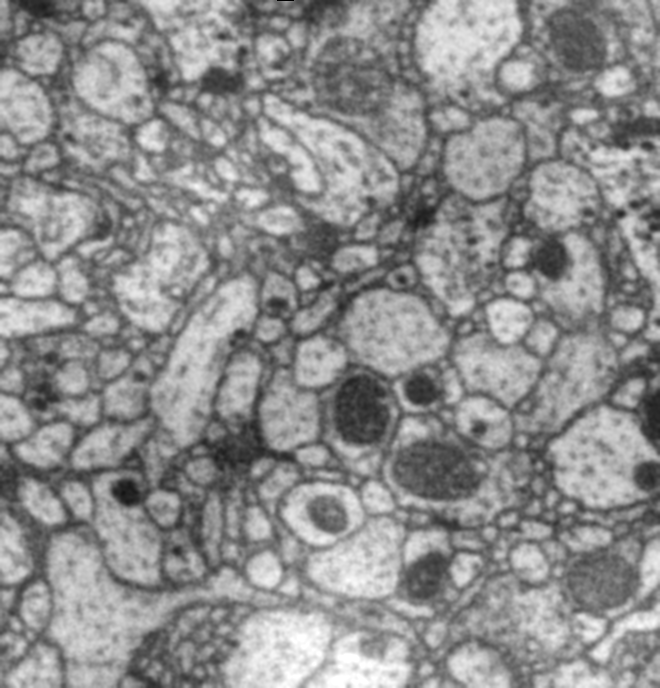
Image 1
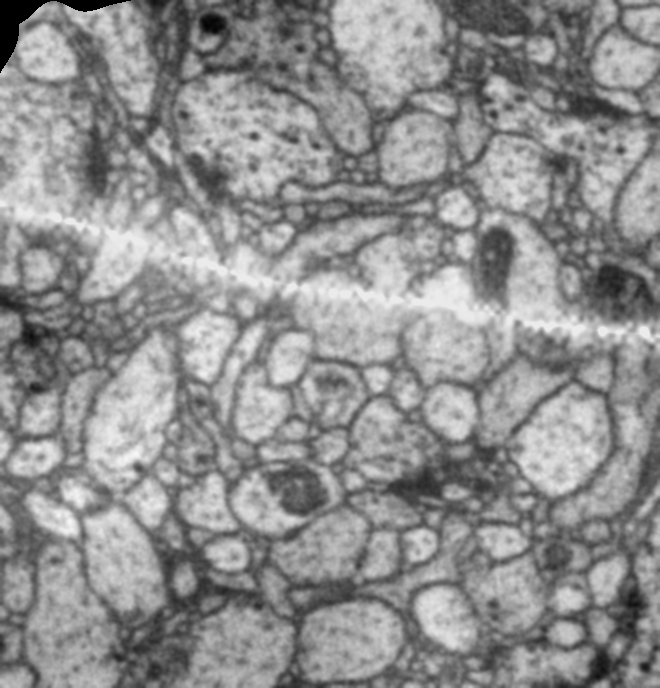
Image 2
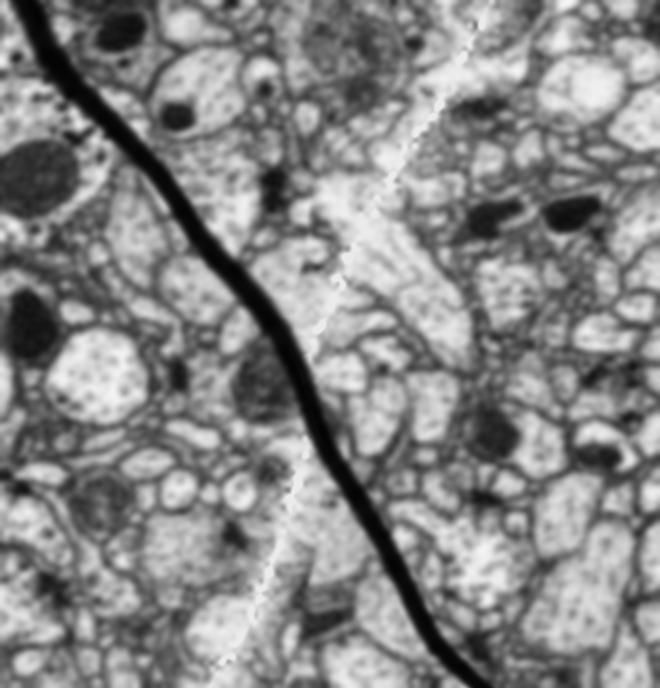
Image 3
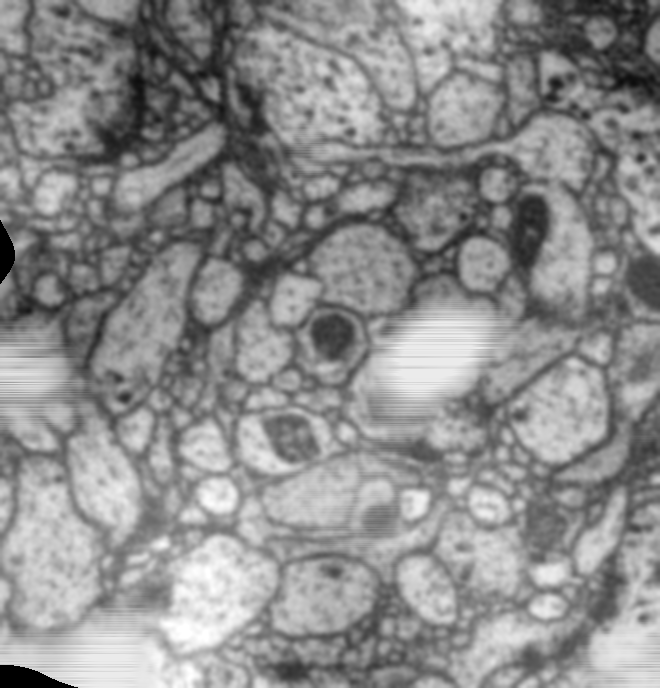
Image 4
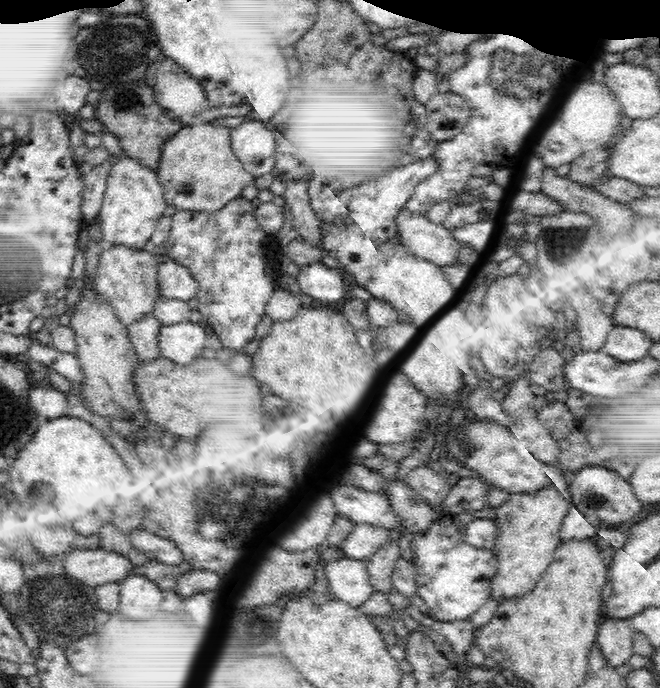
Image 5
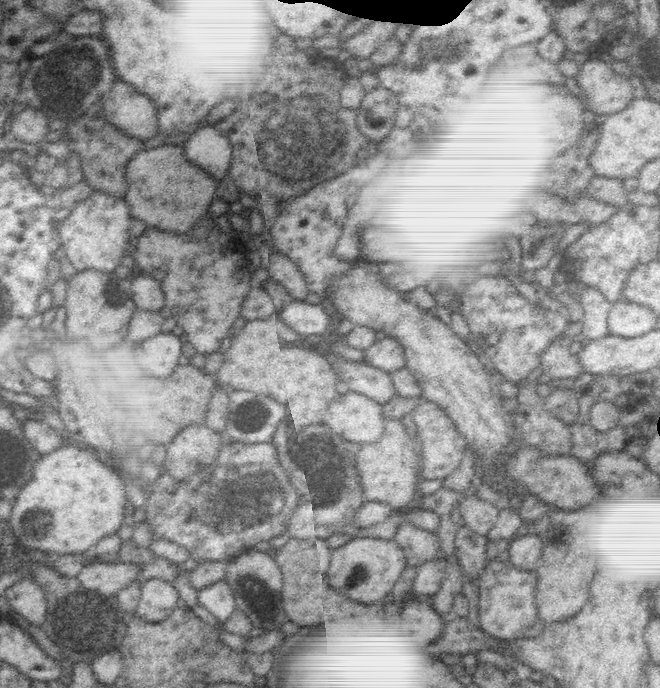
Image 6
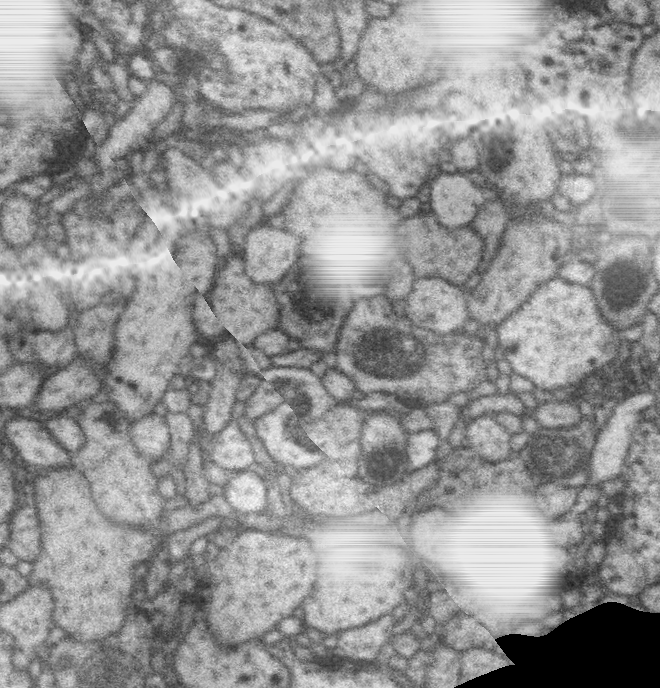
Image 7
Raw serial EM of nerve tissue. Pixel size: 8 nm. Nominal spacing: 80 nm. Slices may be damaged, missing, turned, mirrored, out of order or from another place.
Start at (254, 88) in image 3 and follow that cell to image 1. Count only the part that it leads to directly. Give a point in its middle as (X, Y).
(443, 119)

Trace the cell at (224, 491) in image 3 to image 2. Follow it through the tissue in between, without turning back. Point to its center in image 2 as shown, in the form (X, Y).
(420, 545)

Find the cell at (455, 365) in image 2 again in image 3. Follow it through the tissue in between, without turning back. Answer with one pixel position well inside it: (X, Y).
(204, 289)

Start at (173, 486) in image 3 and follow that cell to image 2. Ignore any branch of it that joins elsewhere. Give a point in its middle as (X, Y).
(502, 541)

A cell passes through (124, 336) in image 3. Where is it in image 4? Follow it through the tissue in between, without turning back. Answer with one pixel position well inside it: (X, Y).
(564, 414)

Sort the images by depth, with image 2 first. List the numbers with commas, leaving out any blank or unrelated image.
2, 4, 7, 1, 6, 5, 3

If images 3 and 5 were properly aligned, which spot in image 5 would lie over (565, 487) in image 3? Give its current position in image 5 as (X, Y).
(534, 501)

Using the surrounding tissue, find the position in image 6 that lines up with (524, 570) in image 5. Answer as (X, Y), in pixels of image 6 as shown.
(572, 581)

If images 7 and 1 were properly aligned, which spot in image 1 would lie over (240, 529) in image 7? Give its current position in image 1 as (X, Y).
(251, 608)

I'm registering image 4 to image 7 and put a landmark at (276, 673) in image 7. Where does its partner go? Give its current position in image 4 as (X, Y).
(230, 675)

